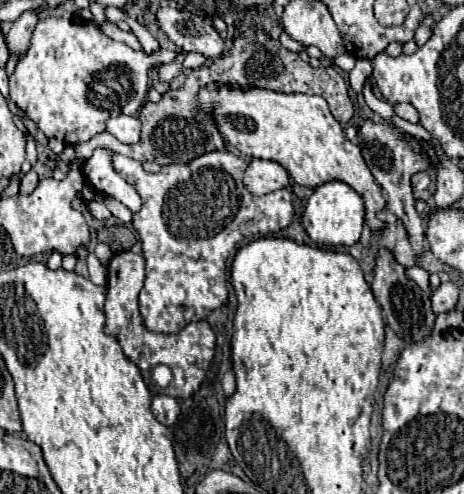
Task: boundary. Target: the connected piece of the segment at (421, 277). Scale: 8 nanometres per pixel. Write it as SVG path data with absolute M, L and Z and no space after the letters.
M413 265L413 267L407 267L405 271L407 271L407 275L409 275L423 291L429 291L429 273L427 273L423 267Z

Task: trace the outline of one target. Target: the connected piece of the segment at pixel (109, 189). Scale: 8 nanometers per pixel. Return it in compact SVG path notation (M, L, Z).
M95 149L91 159L87 159L83 173L85 173L85 179L97 191L115 197L125 207L129 207L131 213L137 213L141 209L139 193L123 177L119 177L119 173L115 173L115 169L111 165L111 151Z

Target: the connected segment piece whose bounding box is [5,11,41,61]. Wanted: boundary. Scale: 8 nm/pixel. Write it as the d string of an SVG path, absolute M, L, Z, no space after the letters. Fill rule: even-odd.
M41 11L35 13L23 13L11 27L11 31L5 37L5 43L9 47L9 53L19 61L25 57L29 45L31 45L31 33L35 29L35 23L39 19Z

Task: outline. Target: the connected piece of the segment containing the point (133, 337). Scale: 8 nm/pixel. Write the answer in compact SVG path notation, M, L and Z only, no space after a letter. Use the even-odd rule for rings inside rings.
M119 251L111 257L109 267L107 267L107 299L105 299L105 333L113 335L119 345L123 347L123 353L129 361L133 361L143 375L143 381L147 383L149 391L153 395L165 393L177 399L189 397L193 391L199 389L201 381L205 379L209 365L213 361L213 353L215 353L215 333L209 327L209 323L205 319L189 323L185 329L181 329L175 335L159 335L159 333L151 333L145 329L141 313L139 313L139 291L143 287L143 279L145 279L145 259L133 251ZM155 365L167 365L173 371L173 381L169 383L169 387L161 389L157 385L153 385L151 381L151 369Z

